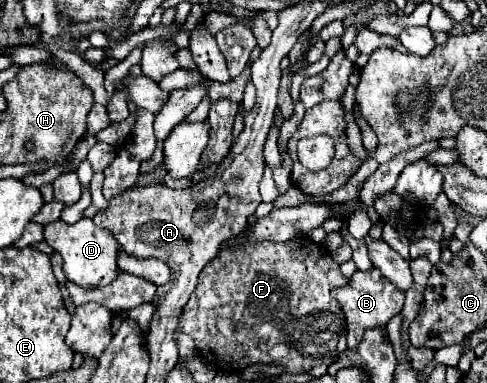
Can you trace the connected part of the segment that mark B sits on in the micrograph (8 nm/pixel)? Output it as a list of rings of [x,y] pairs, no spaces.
[[[371,269],[371,271],[355,271],[353,277],[349,279],[349,283],[345,287],[337,287],[331,291],[331,297],[335,297],[335,301],[339,303],[339,307],[345,313],[347,319],[347,345],[351,349],[355,349],[359,345],[359,339],[363,337],[365,329],[377,327],[377,325],[387,325],[391,317],[399,315],[403,301],[405,301],[405,293],[399,291],[389,279],[383,277],[383,273],[379,269]]]

